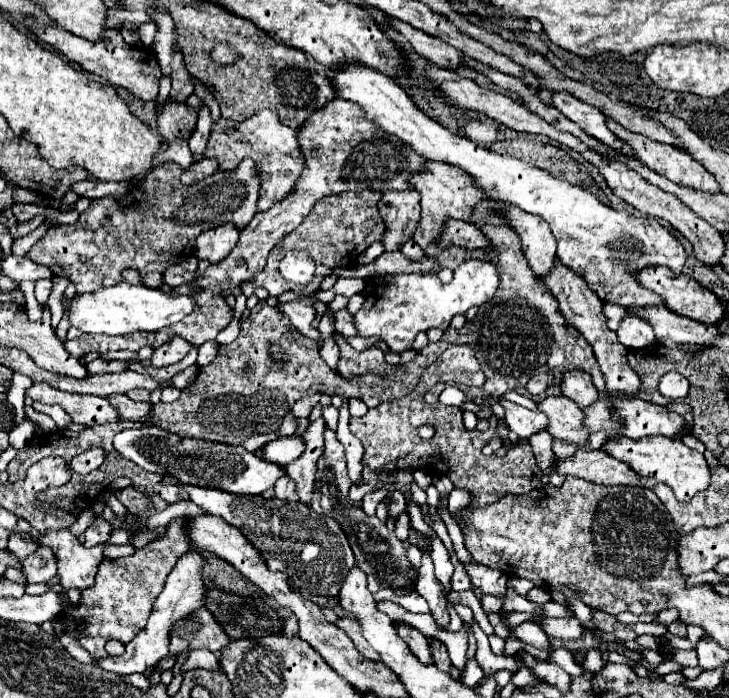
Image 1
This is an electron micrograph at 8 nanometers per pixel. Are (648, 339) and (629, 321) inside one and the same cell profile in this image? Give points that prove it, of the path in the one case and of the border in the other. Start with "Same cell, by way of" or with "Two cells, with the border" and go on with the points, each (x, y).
Same cell, by way of (647, 333)

